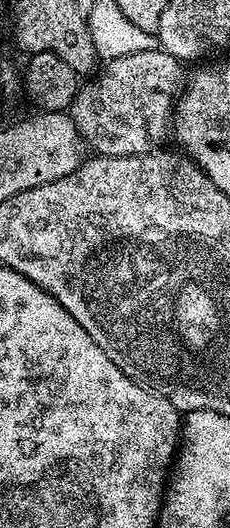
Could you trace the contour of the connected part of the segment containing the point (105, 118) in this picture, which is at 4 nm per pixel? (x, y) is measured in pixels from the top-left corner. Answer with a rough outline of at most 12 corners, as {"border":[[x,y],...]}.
{"border":[[163,49],[107,60],[72,99],[100,157],[163,148],[186,79]]}

